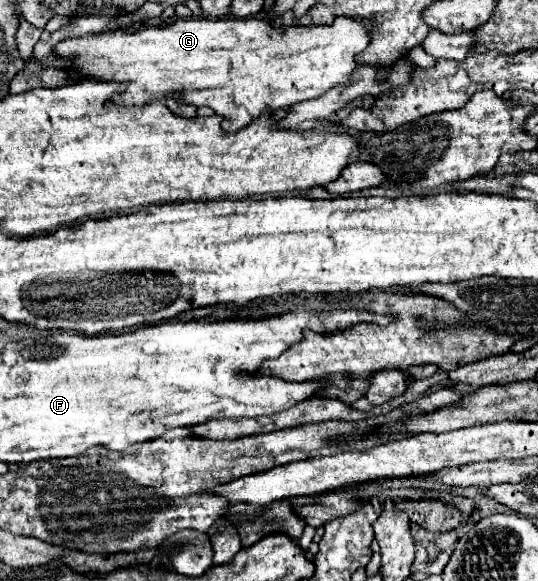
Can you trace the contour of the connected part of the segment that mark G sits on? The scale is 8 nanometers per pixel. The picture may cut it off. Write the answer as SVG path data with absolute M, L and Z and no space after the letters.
M336 16L332 24L324 24L324 26L288 26L286 30L282 30L280 26L270 24L268 20L260 20L260 18L248 18L248 20L240 20L240 18L220 18L220 20L208 20L208 18L186 18L186 20L176 20L172 26L164 26L164 28L144 28L138 32L108 32L108 34L96 34L96 36L82 36L82 38L70 38L64 40L56 46L56 54L60 56L70 56L72 58L72 68L78 70L84 76L92 76L98 80L118 80L118 82L130 82L128 90L122 94L114 96L116 104L128 104L128 106L140 106L146 104L150 100L160 100L166 96L180 96L182 102L196 102L196 106L210 106L216 114L224 116L224 130L226 132L236 132L244 126L248 126L254 116L260 116L260 112L264 108L272 108L272 110L280 110L286 108L290 104L302 102L302 100L312 100L316 96L322 96L324 92L328 92L328 88L334 88L338 84L350 84L352 80L352 72L356 68L356 54L360 54L368 44L370 44L370 30L372 24L376 22L376 18L350 18L350 16Z

